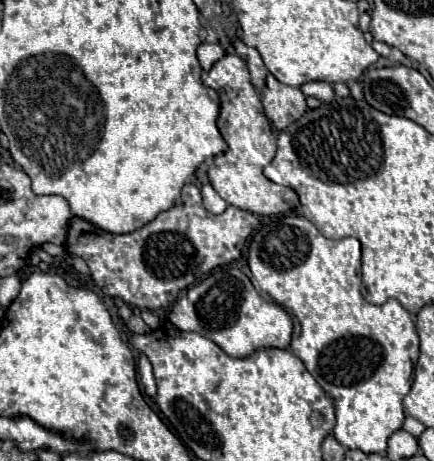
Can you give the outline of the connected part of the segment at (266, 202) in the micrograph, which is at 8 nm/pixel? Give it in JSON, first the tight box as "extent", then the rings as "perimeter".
{"extent":[204,55,299,215],"perimeter":[[[224,55],[204,79],[206,87],[212,87],[220,95],[220,119],[218,129],[228,143],[228,151],[216,155],[208,169],[208,179],[216,193],[238,209],[256,215],[280,215],[288,213],[299,204],[294,190],[272,183],[264,177],[262,167],[266,167],[276,153],[276,137],[272,133],[270,121],[264,115],[262,101],[250,83],[250,73],[246,63],[238,55]]]}

